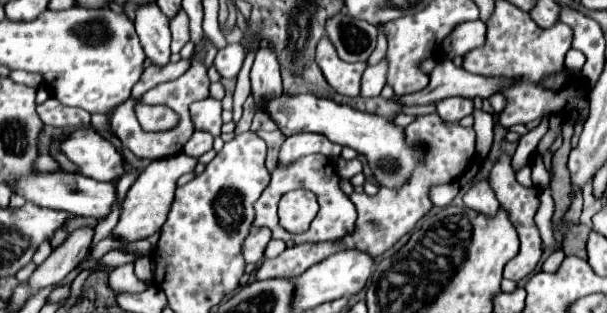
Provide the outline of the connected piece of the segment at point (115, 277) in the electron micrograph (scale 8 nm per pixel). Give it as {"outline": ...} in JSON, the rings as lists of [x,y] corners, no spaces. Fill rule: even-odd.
{"outline":[[[123,264],[123,266],[117,266],[111,274],[109,274],[109,286],[113,290],[127,290],[127,292],[143,292],[147,290],[149,286],[153,286],[151,280],[139,280],[135,276],[135,270],[133,270],[133,264]]]}

